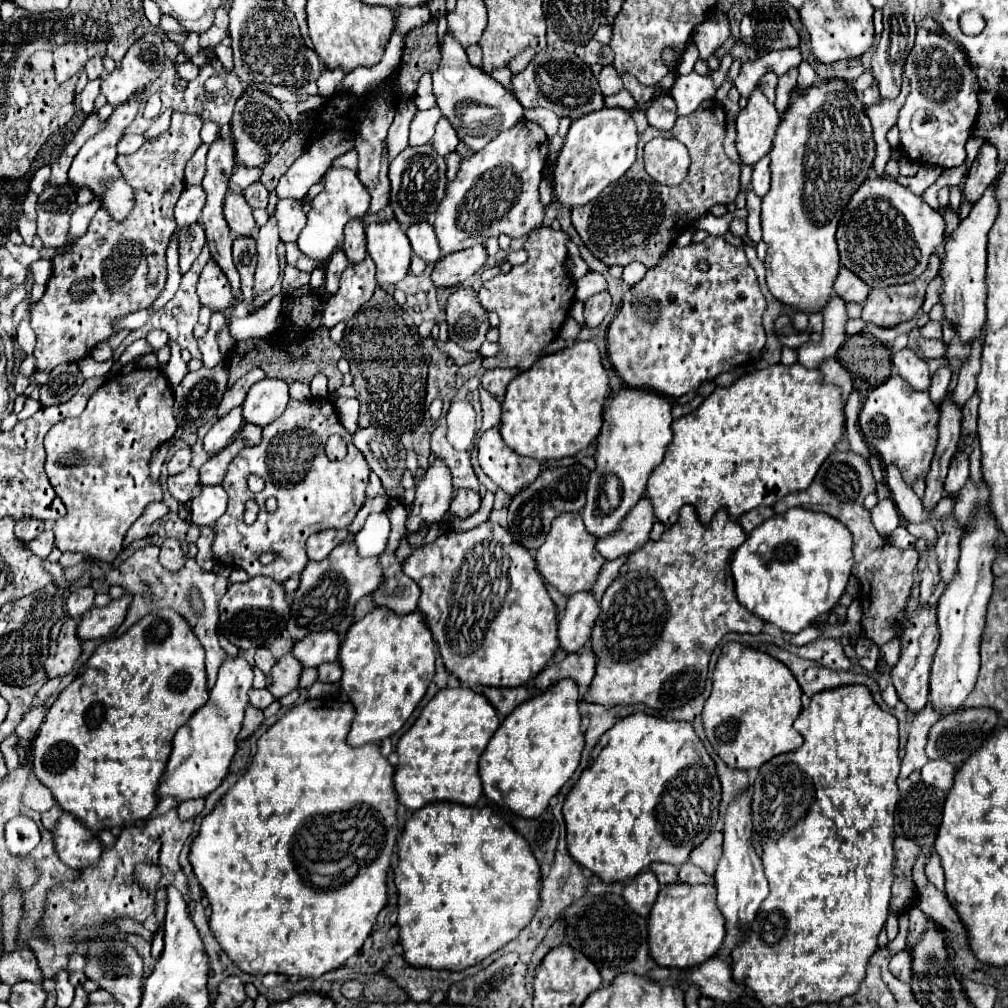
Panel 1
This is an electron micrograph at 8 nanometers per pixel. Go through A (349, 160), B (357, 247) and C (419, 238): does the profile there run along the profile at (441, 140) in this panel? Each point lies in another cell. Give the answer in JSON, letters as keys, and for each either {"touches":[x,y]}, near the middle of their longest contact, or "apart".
{"A":"apart","B":"apart","C":"apart"}

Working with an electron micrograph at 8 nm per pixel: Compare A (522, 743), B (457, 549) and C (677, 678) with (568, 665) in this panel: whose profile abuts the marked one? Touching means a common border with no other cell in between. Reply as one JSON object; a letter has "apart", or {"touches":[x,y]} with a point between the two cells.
{"A":{"touches":[562,680]},"B":{"touches":[541,671]},"C":{"touches":[596,663]}}

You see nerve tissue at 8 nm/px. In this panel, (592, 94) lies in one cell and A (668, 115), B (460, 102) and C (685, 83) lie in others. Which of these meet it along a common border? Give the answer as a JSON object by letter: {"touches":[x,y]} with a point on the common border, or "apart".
{"A":"apart","B":{"touches":[518,101]},"C":"apart"}

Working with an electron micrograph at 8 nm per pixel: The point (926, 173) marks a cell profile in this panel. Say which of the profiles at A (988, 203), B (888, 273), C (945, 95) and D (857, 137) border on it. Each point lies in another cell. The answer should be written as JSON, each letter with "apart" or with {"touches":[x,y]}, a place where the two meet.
{"A":"apart","B":{"touches":[910,189]},"C":{"touches":[932,164]},"D":"apart"}

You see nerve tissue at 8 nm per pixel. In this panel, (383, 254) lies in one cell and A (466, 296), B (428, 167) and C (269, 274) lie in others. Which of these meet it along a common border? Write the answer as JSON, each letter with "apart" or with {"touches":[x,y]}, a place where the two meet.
{"A":"apart","B":{"touches":[400,222]},"C":"apart"}

